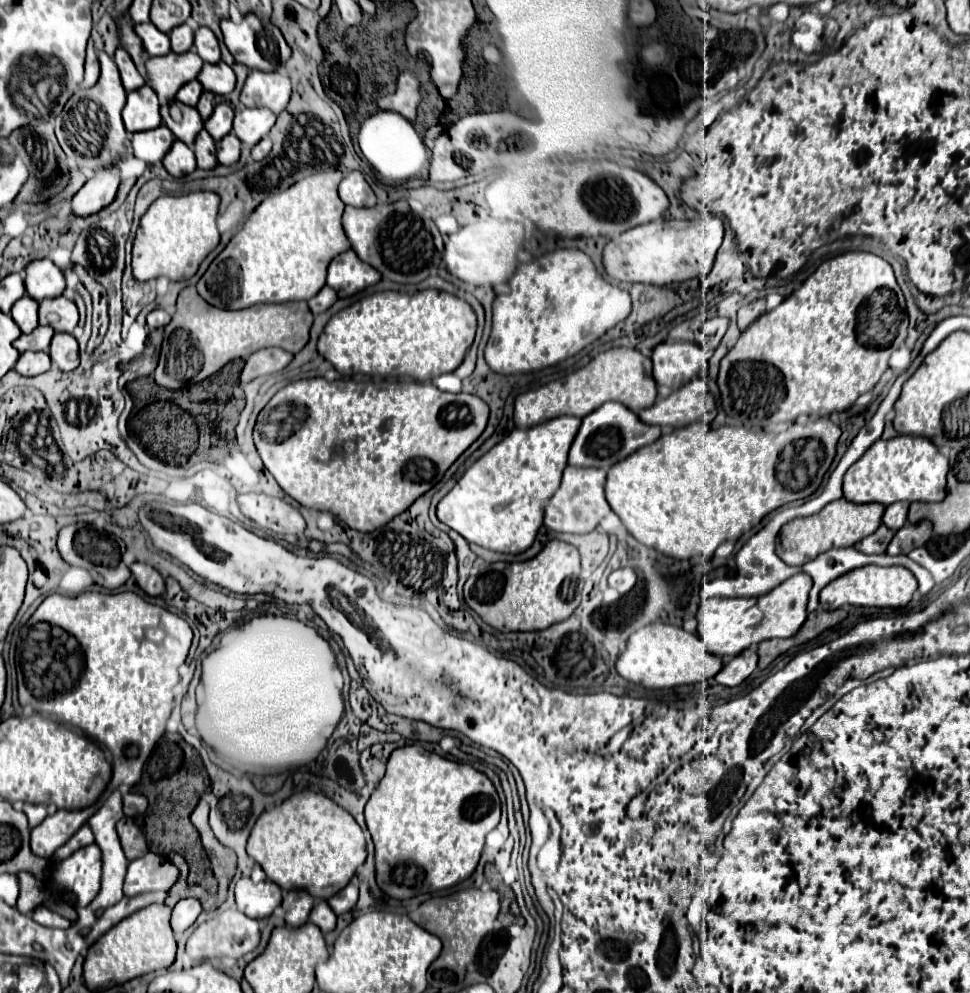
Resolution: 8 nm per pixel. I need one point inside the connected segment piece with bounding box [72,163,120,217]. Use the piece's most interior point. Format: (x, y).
(101, 189)

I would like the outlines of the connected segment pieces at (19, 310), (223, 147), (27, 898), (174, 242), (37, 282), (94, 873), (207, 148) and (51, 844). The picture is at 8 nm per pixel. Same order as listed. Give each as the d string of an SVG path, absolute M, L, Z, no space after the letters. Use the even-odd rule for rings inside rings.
M24 295L14 303L12 319L22 329L22 333L32 333L38 327L38 303Z
M234 133L218 141L218 159L220 165L234 165L240 159L240 139Z
M20 871L18 873L18 881L20 881L20 897L18 897L18 903L16 907L22 911L22 913L32 913L40 903L42 903L42 897L44 897L44 885L40 879L36 879L32 873L28 871Z
M196 191L188 195L162 195L148 207L140 219L140 229L136 231L132 249L132 271L138 281L150 281L160 275L184 281L190 279L206 255L220 243L220 233L216 227L220 197L212 191Z
M50 259L32 261L26 267L26 293L32 299L42 301L50 297L60 297L64 287L64 275L60 267L56 267Z
M88 845L70 857L56 861L50 873L50 885L58 897L74 893L74 907L88 907L102 885L102 851Z
M202 129L198 134L198 139L194 142L196 161L200 169L214 169L218 165L216 159L216 141L208 135L206 129Z
M98 803L80 811L58 809L54 815L48 815L40 827L32 829L32 853L42 859L52 859L54 851L64 845L98 809Z

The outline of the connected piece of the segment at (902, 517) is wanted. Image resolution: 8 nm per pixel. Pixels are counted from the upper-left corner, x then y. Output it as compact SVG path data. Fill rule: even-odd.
M892 503L892 507L886 507L882 523L888 529L898 531L906 523L906 519L908 519L908 507L910 507L910 503Z

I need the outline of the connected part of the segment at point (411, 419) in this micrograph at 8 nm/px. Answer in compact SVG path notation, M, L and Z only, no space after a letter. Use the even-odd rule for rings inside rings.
M316 377L316 379L294 381L286 387L282 387L268 401L268 405L258 413L258 419L254 425L254 445L260 453L264 467L274 475L274 479L278 481L278 485L282 487L282 491L286 495L290 495L294 501L298 501L300 505L304 505L308 509L334 513L338 519L342 519L348 527L352 527L356 531L370 533L378 527L382 527L384 523L388 523L390 519L394 519L396 515L400 515L402 511L406 511L412 501L416 501L420 495L430 491L444 477L448 467L480 437L480 433L486 427L486 421L488 421L488 405L480 397L468 395L468 393L458 393L458 395L444 393L438 387L434 387L432 381L427 381L427 383L382 383L382 387L380 387L374 383L354 383L350 379L348 381L346 379L326 381L324 377Z

